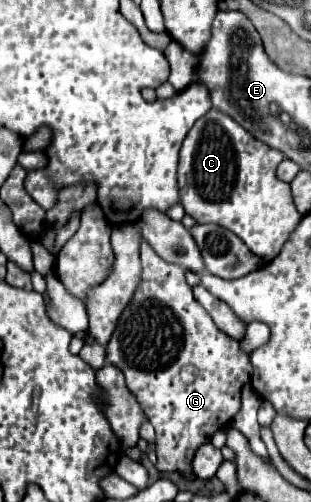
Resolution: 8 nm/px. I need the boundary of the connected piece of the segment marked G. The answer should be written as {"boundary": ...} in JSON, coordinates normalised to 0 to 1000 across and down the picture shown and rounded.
{"boundary":[[[457,482],[457,570],[392,622],[379,649],[341,689],[341,717],[379,729],[405,749],[405,769],[444,793],[476,837],[502,857],[502,932],[514,940],[617,944],[617,912],[643,884],[675,880],[695,857],[733,849],[778,809],[772,773],[804,757],[810,729],[797,705],[772,697],[765,677],[720,665],[617,590],[592,538],[521,518],[476,482]]]}

